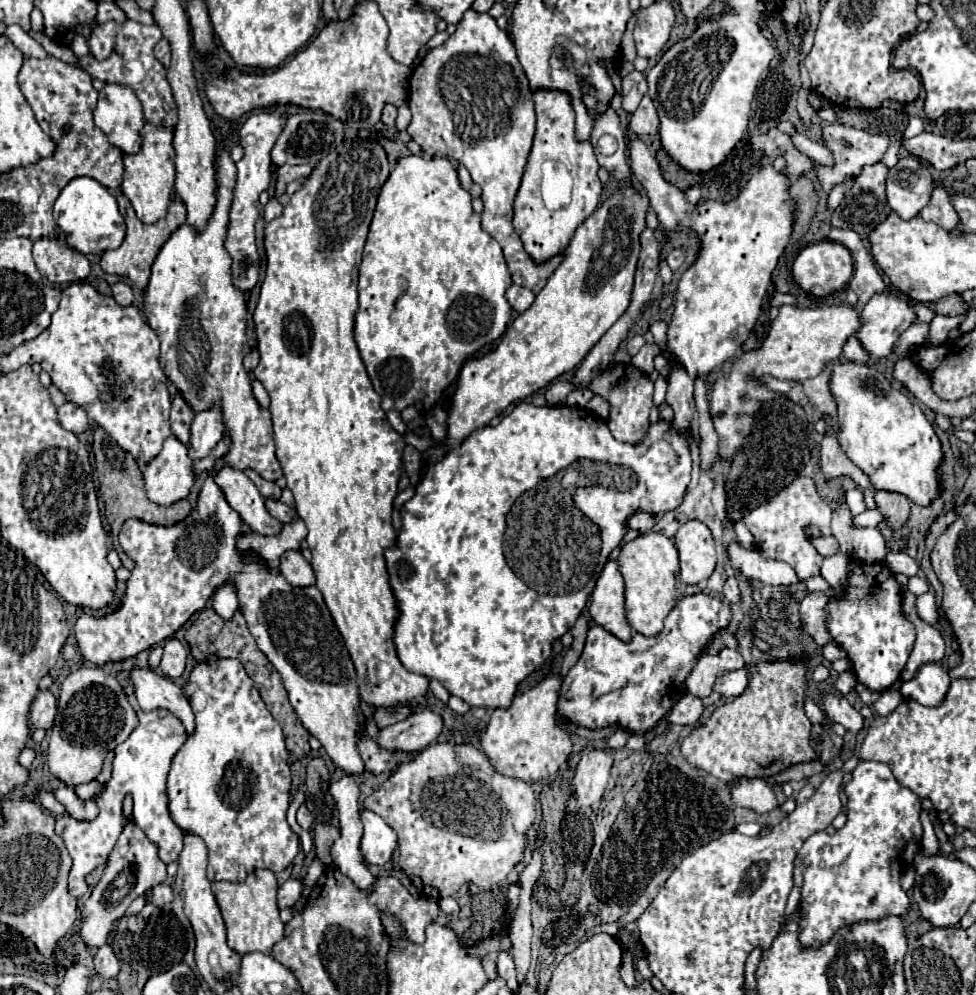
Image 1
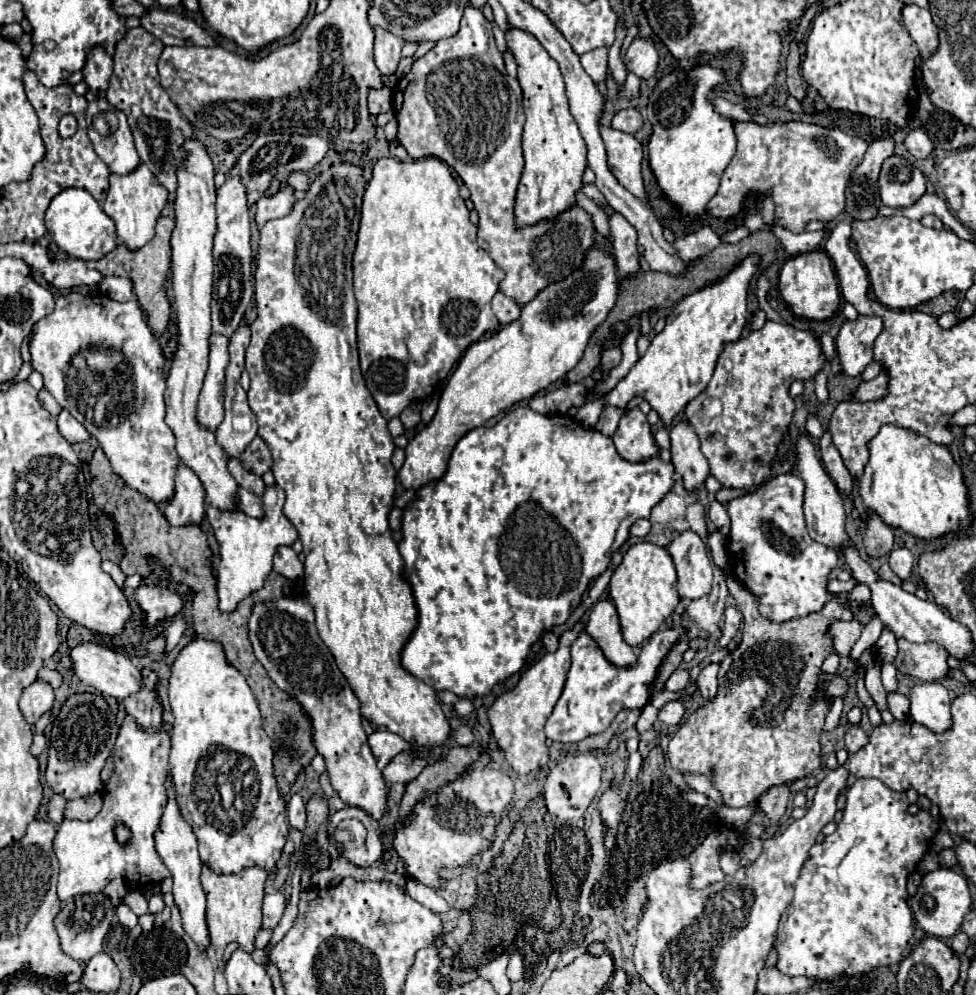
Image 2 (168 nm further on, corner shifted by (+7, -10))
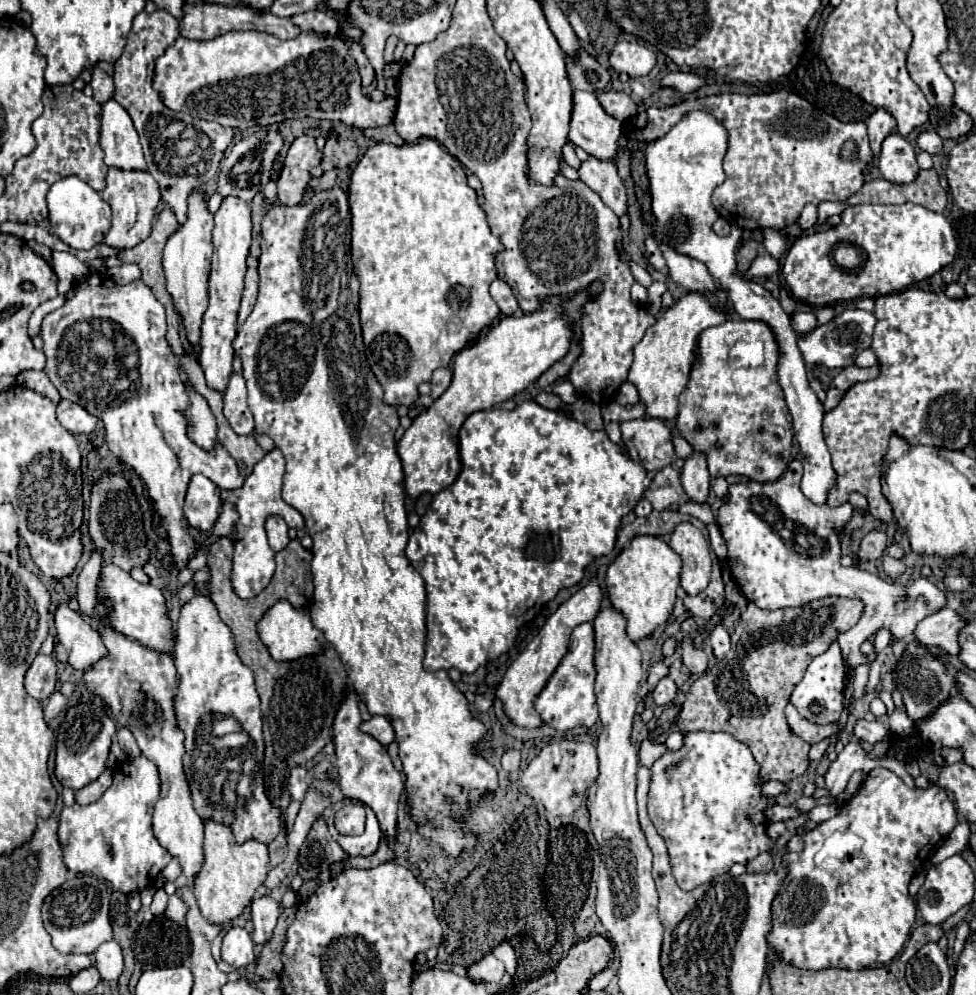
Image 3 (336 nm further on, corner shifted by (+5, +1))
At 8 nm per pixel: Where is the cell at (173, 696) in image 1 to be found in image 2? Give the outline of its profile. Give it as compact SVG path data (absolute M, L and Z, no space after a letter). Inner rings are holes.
M79 644L73 652L71 652L71 658L73 658L73 668L75 668L75 674L89 686L97 688L103 696L113 696L117 700L123 700L127 696L131 696L133 692L139 692L141 690L141 684L143 684L143 676L141 672L137 670L137 666L123 654L115 654L107 648L101 648L99 644Z

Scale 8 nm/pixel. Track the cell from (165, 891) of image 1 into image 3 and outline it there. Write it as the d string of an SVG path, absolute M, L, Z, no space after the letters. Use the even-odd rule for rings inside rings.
M159 889L157 893L155 893L155 897L153 897L153 903L151 903L151 913L155 915L155 917L163 917L163 913L165 913L165 907L167 907L167 893L163 891L163 889Z

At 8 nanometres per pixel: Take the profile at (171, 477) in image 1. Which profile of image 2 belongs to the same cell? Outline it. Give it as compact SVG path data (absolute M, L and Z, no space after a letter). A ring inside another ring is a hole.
M185 464L177 466L175 472L175 492L159 506L163 516L173 526L199 524L205 516L205 490L201 480Z

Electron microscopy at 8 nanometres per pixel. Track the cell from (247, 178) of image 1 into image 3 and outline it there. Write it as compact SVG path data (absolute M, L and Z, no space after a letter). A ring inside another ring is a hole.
M227 197L219 211L215 213L213 227L213 257L211 257L211 277L209 277L209 305L203 313L201 323L201 355L199 363L205 373L205 381L211 389L225 391L227 381L231 377L231 361L233 361L233 339L237 333L237 311L243 293L243 277L245 277L245 259L249 255L251 245L251 211L245 201L237 197Z

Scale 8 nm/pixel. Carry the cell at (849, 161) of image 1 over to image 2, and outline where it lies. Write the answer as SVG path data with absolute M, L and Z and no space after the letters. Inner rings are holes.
M735 122L735 134L735 156L725 168L721 186L709 200L707 212L717 218L733 218L749 194L771 194L775 200L775 222L793 234L801 234L811 220L831 222L843 212L849 176L857 164L861 164L869 148L863 138L849 136L837 128L827 130L803 122L771 126Z

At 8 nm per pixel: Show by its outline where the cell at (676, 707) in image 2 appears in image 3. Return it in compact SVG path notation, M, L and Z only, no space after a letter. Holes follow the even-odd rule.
M663 677L651 695L657 705L669 705L669 703L673 703L673 699L677 695L677 685L669 677Z

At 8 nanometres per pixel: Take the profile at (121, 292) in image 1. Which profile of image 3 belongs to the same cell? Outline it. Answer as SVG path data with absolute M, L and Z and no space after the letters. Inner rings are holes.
M123 263L123 265L119 265L119 267L111 267L111 269L107 271L107 275L109 275L117 285L127 285L127 283L131 283L131 281L135 281L135 279L141 277L141 269L139 269L137 265L127 265L127 263Z

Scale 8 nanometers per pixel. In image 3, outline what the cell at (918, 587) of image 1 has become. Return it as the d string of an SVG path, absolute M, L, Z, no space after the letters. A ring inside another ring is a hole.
M793 459L777 481L759 483L745 481L729 485L727 501L719 507L717 525L727 543L727 563L741 587L741 593L759 609L805 607L821 597L861 597L865 601L865 617L849 633L837 639L843 659L851 667L859 667L867 660L860 650L861 643L875 635L881 627L891 631L894 640L911 637L915 625L947 605L945 591L920 577L909 585L881 579L865 569L843 567L840 563L839 529L845 527L854 513L851 503L831 509L827 505L813 505L799 489L803 475L801 461Z

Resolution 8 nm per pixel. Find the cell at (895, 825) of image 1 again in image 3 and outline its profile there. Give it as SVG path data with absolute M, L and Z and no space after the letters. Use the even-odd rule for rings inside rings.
M873 769L843 811L809 833L795 833L785 843L781 861L785 863L787 877L773 901L773 929L767 935L767 943L783 961L799 969L865 969L875 963L885 965L893 961L909 941L917 911L907 887L915 871L955 825L955 803L943 787L931 783L927 789L911 789L895 773Z

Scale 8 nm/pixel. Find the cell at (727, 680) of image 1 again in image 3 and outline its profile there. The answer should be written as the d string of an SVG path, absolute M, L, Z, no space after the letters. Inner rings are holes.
M687 637L683 639L683 643L681 643L681 661L683 661L683 665L691 671L691 673L695 673L695 675L703 675L705 671L707 671L707 655L701 651L701 649L695 649L693 645L689 645L689 641L687 641Z

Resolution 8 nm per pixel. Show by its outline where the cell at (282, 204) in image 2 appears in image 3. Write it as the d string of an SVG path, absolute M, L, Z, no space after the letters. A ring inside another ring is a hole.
M301 135L291 143L277 181L279 199L283 205L291 207L301 201L311 181L311 169L317 167L323 161L323 157L325 153L317 149L315 137L311 135Z

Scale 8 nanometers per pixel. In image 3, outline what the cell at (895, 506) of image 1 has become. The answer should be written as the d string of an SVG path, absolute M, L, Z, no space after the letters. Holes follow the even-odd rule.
M871 531L861 539L857 559L859 561L877 561L887 547L887 535L883 531Z

